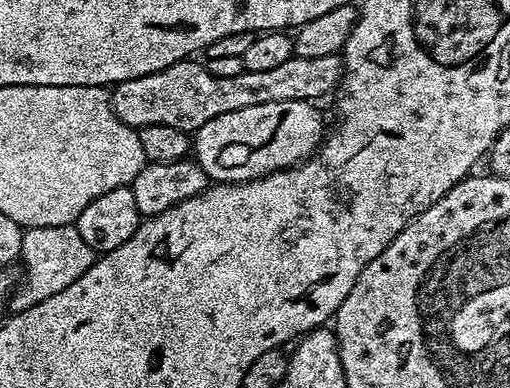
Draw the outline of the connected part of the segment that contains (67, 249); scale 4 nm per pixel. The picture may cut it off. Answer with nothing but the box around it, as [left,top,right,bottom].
[16,225,96,310]

